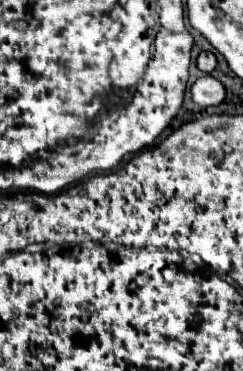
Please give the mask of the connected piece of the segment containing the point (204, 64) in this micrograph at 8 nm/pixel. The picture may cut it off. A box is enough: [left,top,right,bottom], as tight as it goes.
[197,51,217,73]

